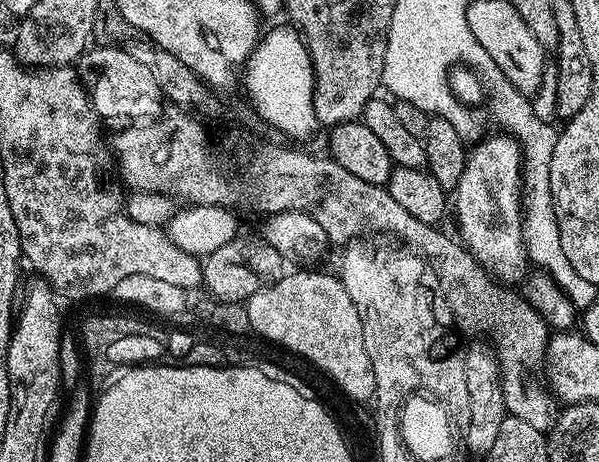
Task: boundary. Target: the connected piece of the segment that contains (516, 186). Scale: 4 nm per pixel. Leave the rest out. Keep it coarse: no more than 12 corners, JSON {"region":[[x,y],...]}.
{"region":[[487,135],[452,192],[457,235],[495,280],[528,269],[522,147]]}

